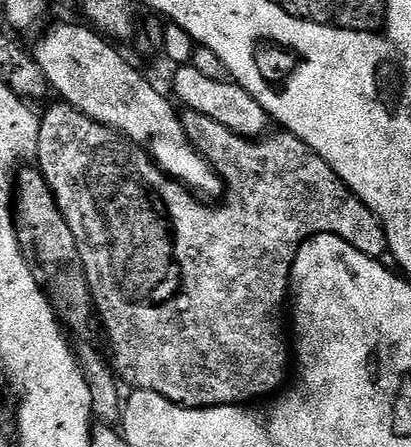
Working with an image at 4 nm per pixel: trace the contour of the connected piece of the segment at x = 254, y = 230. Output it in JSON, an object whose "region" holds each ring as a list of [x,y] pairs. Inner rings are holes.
{"region":[[[56,104],[51,106],[46,113],[40,114],[41,126],[39,127],[35,161],[55,195],[55,203],[59,203],[59,211],[63,211],[63,219],[67,219],[67,227],[71,227],[71,235],[75,235],[81,265],[85,268],[89,289],[93,292],[96,316],[99,318],[100,324],[101,321],[105,324],[105,333],[109,336],[110,347],[113,348],[111,365],[118,378],[126,386],[129,384],[130,390],[155,391],[166,397],[171,403],[183,405],[186,409],[214,409],[216,405],[244,406],[246,403],[257,403],[276,394],[286,384],[286,382],[284,383],[285,364],[288,361],[290,364],[291,361],[291,349],[287,344],[286,334],[284,337],[281,332],[284,329],[286,332],[287,329],[287,298],[291,293],[293,264],[299,247],[309,237],[320,233],[330,233],[339,235],[339,239],[351,243],[351,247],[363,251],[363,255],[378,259],[384,258],[389,244],[379,219],[346,187],[343,179],[339,179],[339,175],[335,175],[335,171],[331,171],[328,163],[319,159],[319,155],[315,155],[315,151],[311,151],[311,147],[307,147],[307,143],[303,143],[303,139],[290,133],[270,132],[268,135],[262,136],[258,143],[256,140],[241,137],[235,131],[223,127],[223,123],[215,123],[215,119],[207,119],[207,115],[182,112],[180,119],[189,136],[189,142],[196,145],[200,153],[209,160],[211,167],[223,182],[223,200],[220,203],[210,203],[186,189],[180,181],[166,177],[148,152],[137,146],[134,141],[128,141],[122,133],[117,133],[109,126],[100,125],[97,121],[91,120],[87,115],[80,113],[74,105]]]}

